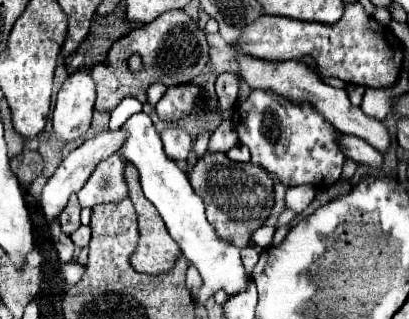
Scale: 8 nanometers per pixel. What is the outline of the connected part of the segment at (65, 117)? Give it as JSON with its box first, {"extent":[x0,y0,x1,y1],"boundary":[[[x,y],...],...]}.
{"extent":[53,70,97,140],"boundary":[[[89,70],[69,74],[57,94],[53,114],[53,130],[61,140],[75,140],[89,130],[95,96],[97,92]]]}

